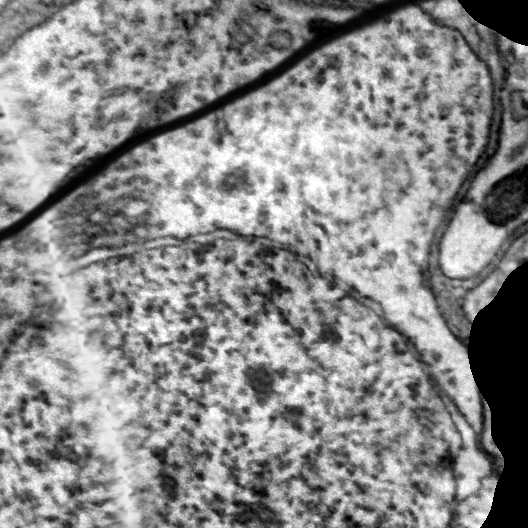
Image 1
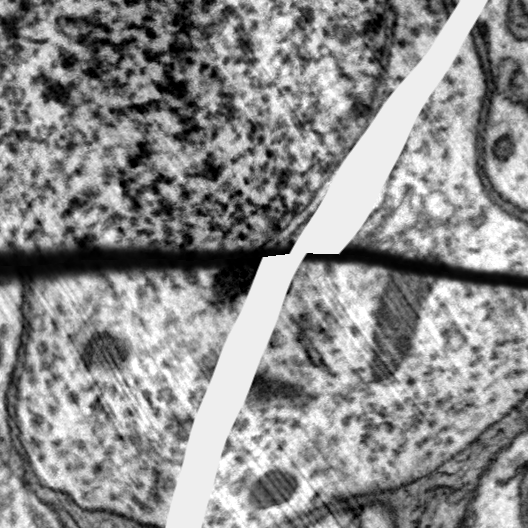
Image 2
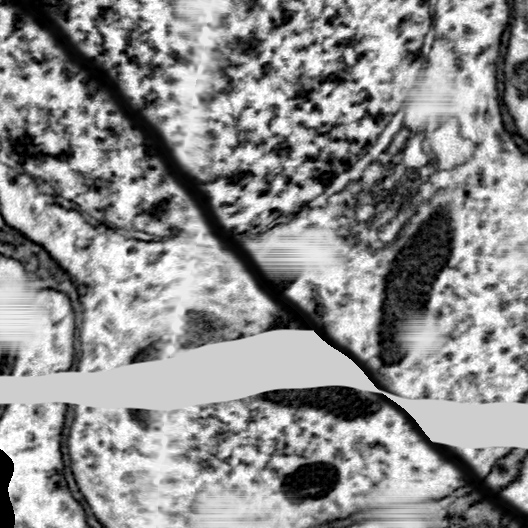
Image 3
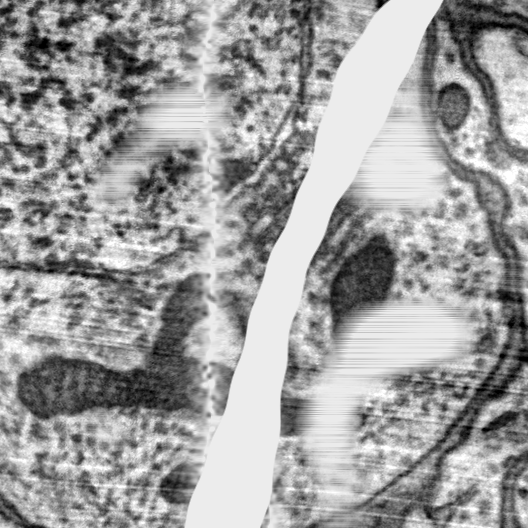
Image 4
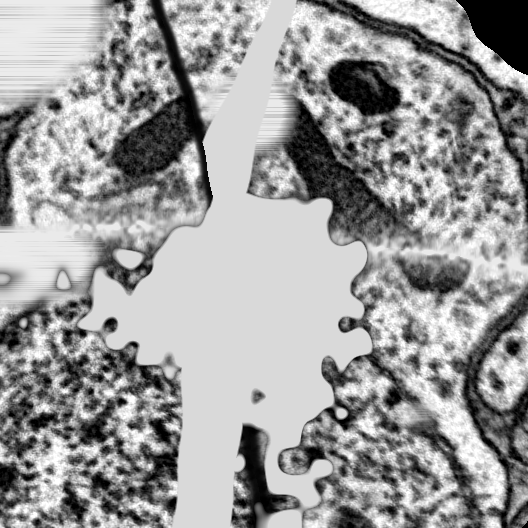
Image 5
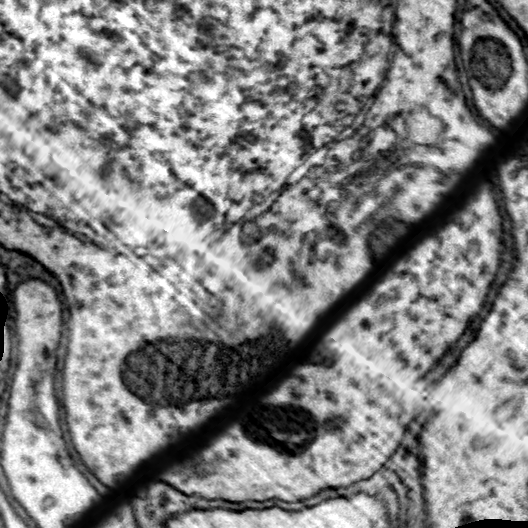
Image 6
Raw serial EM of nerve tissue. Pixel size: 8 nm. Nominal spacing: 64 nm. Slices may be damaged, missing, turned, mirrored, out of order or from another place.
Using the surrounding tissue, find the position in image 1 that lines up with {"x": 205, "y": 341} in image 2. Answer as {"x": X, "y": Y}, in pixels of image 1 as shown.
{"x": 285, "y": 130}

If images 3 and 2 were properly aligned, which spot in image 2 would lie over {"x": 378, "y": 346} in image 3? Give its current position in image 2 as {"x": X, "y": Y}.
{"x": 370, "y": 361}

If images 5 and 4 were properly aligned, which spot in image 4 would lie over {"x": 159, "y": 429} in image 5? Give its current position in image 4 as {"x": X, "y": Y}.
{"x": 135, "y": 68}

